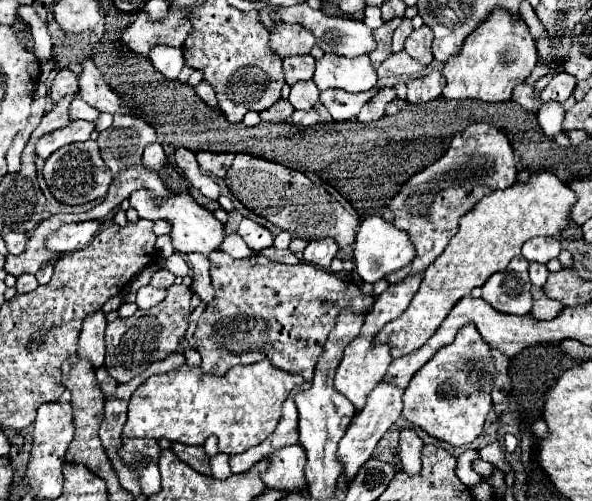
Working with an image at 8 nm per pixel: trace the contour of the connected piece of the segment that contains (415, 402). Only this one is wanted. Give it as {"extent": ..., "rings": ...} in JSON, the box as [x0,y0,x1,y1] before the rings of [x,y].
{"extent":[401,323,493,447],"rings":[[[467,323],[459,329],[451,345],[441,347],[441,351],[437,351],[435,357],[413,375],[413,379],[409,381],[409,387],[403,393],[403,413],[401,415],[409,419],[409,423],[421,427],[425,433],[449,443],[451,447],[469,445],[471,441],[479,437],[485,417],[491,409],[491,389],[493,389],[491,381],[493,381],[493,357],[489,355],[489,345],[481,339],[475,325]]]}

